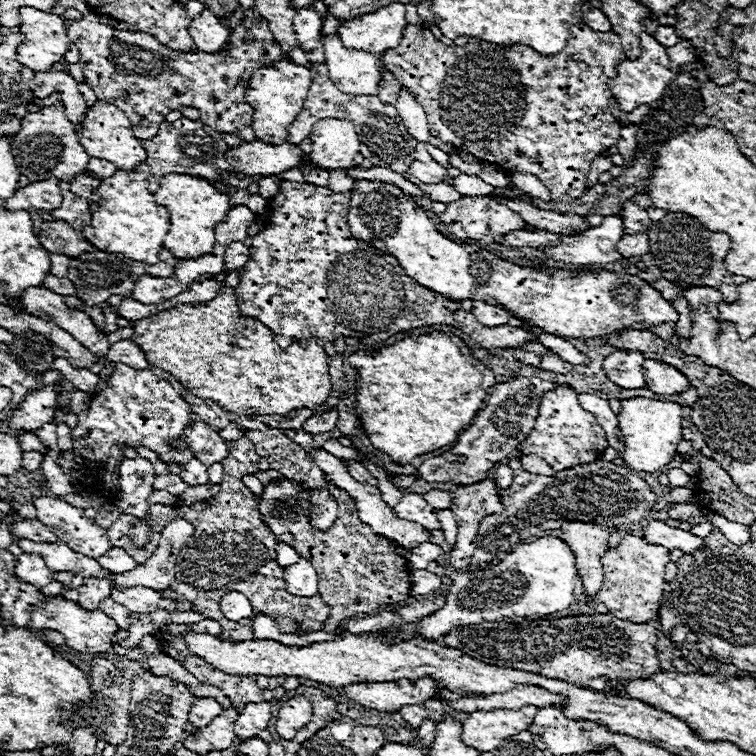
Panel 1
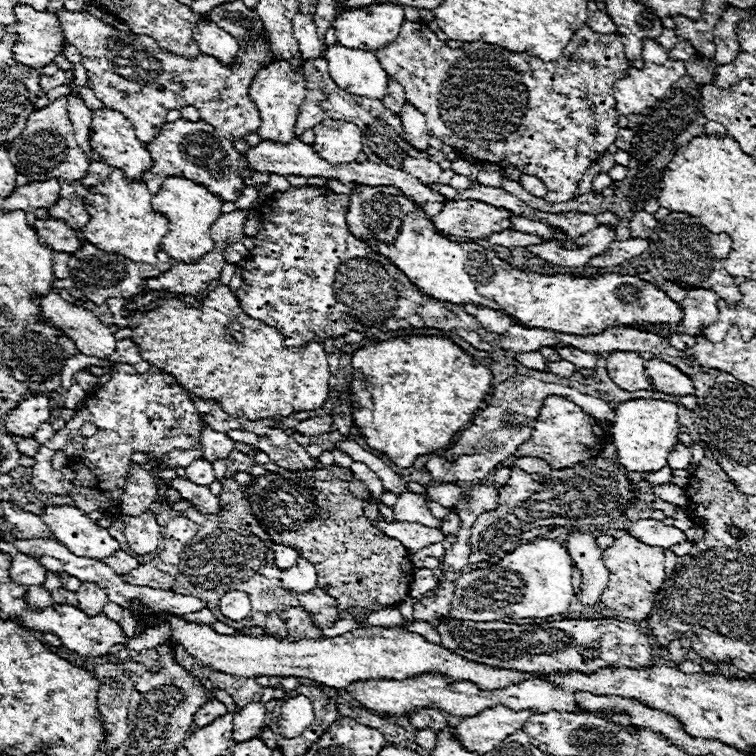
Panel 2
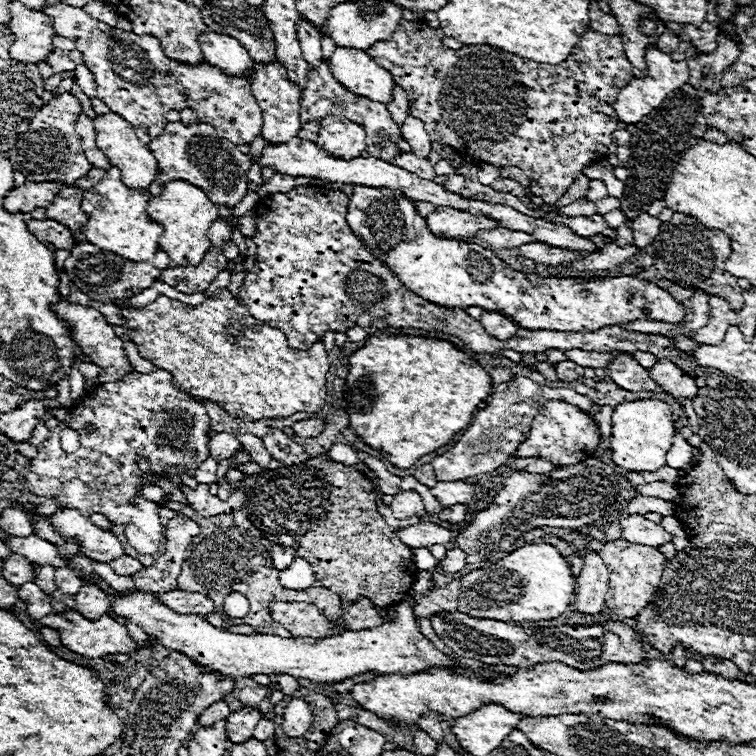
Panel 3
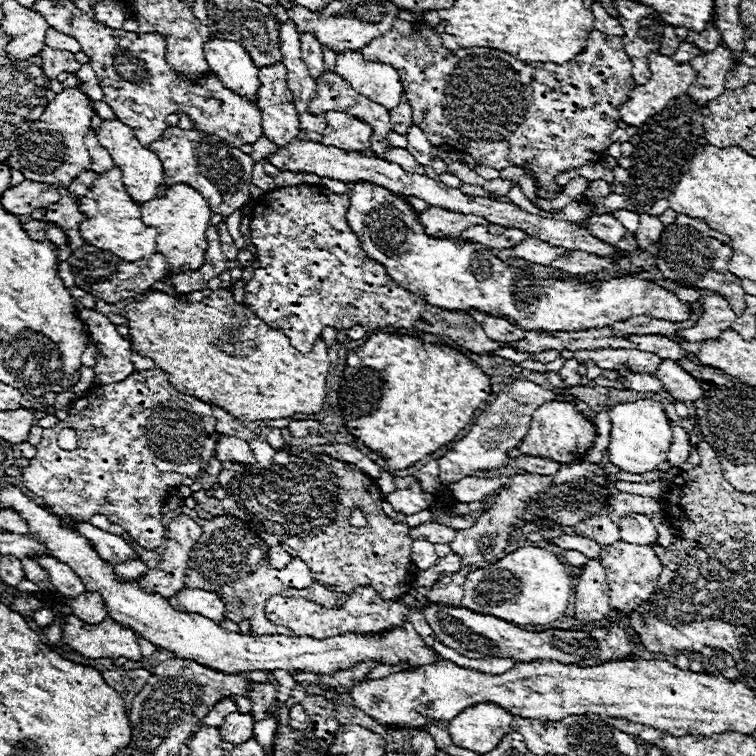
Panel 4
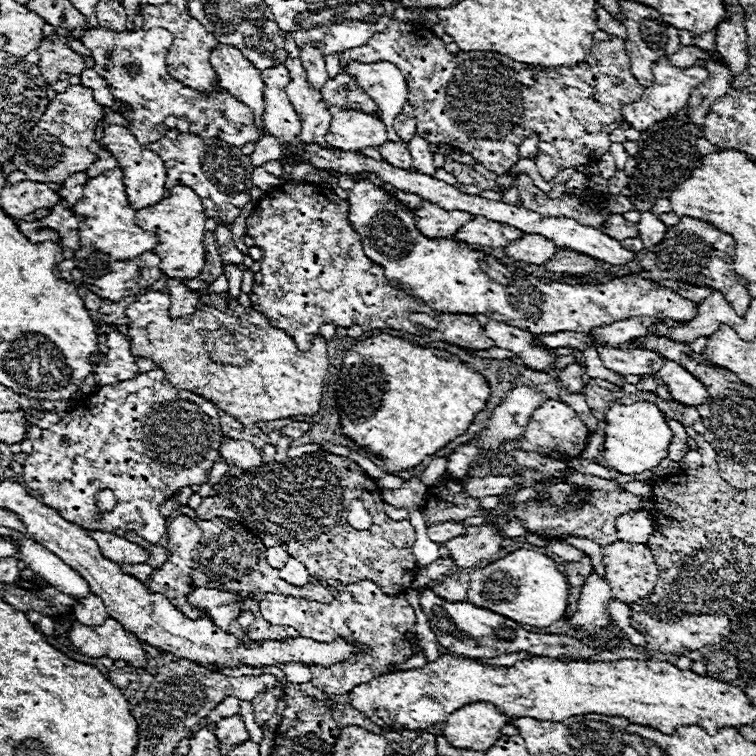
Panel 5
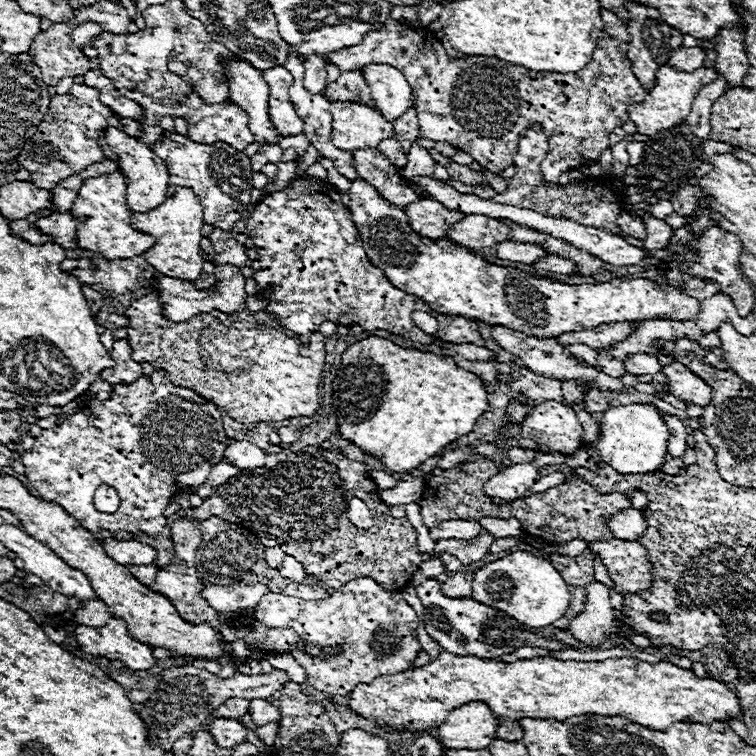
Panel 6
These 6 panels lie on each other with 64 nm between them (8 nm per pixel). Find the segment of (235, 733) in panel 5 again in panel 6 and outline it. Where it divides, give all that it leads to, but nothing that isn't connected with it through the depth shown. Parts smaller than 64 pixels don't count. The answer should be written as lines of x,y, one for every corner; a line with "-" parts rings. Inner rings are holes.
216,718
212,720
210,730
216,744
222,748
232,748
246,740
246,728
234,718

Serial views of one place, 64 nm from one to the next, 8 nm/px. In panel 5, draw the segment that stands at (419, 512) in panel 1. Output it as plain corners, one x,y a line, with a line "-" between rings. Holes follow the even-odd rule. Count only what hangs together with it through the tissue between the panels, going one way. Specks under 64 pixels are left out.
418,478
404,482
402,488
396,490
382,490
382,500
396,508
422,510
426,506
426,498
428,498
428,488

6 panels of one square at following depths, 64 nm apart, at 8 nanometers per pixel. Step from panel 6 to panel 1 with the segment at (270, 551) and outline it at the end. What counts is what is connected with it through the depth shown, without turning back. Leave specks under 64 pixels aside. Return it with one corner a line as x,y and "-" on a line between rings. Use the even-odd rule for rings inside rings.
278,542
278,544
276,544
276,554
278,554
276,560
278,560
280,566
290,566
290,564
294,564
294,562
300,560
298,552
294,552
294,548
290,548
290,546
284,544
284,542

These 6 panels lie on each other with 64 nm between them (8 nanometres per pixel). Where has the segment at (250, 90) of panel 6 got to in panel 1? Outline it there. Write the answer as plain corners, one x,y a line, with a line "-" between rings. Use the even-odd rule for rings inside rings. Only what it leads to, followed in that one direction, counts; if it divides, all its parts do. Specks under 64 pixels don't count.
210,10
194,16
188,32
196,48
202,52
218,52
228,42
228,28
222,26

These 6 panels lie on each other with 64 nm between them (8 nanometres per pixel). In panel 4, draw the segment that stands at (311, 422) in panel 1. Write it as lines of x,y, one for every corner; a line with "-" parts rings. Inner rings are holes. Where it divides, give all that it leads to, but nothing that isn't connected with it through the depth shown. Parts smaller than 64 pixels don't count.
292,420
288,424
288,430
290,430
290,434
294,438
302,438
302,436
314,434
318,428
320,428
320,422
316,422
316,420

